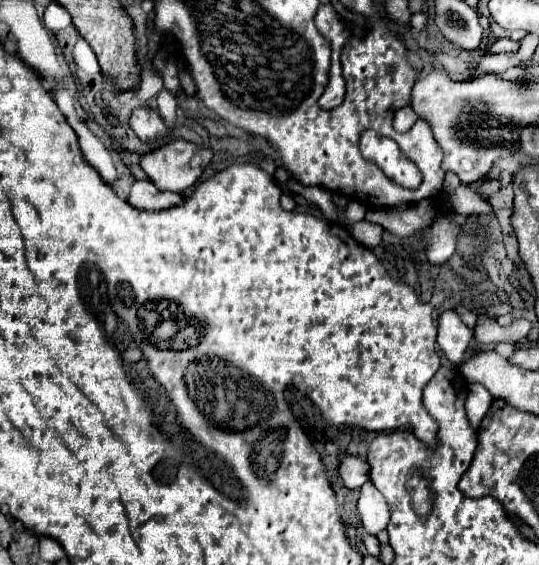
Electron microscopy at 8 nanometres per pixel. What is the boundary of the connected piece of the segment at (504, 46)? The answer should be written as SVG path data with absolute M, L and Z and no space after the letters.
M498 38L498 40L490 46L490 52L492 52L492 54L498 54L498 52L514 52L514 50L518 50L518 42L508 40L508 38Z

